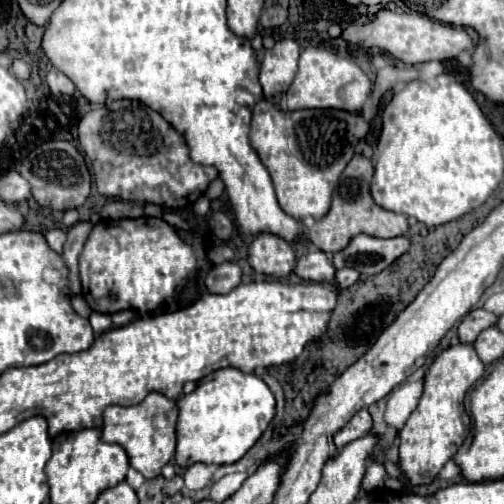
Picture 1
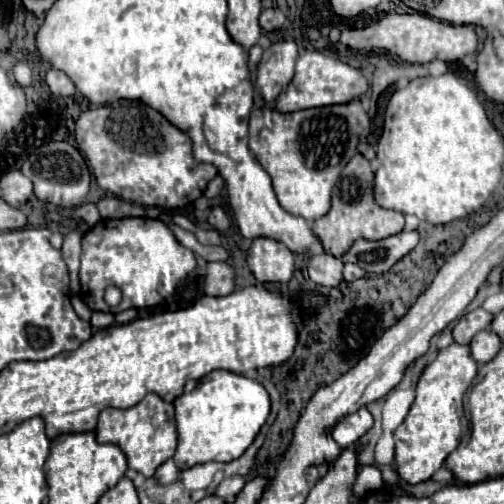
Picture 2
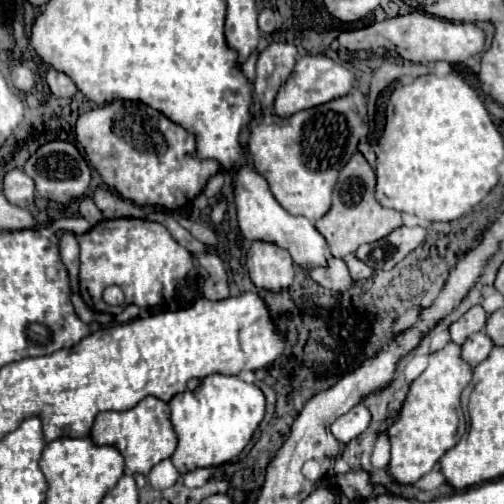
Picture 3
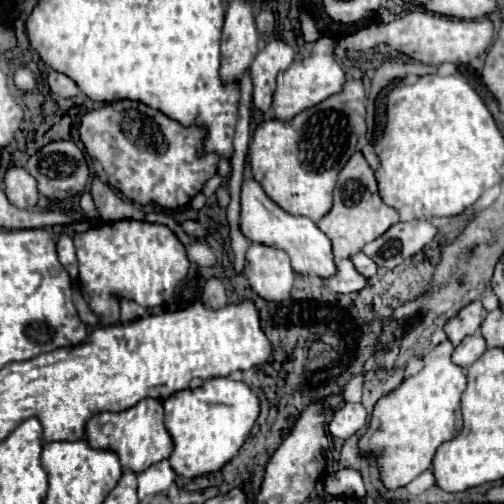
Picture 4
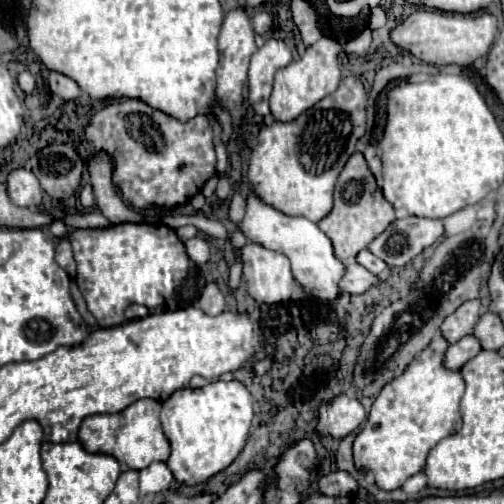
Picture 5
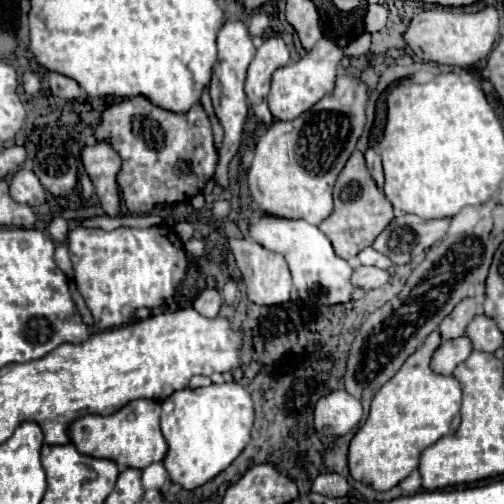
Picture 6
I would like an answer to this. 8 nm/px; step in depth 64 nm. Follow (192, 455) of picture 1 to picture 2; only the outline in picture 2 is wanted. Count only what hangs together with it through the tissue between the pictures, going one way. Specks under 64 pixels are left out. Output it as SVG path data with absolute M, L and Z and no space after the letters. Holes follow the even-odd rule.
M214 370L212 376L174 400L178 448L174 462L180 470L204 462L232 462L254 442L270 416L270 396L266 388L248 376L230 370Z

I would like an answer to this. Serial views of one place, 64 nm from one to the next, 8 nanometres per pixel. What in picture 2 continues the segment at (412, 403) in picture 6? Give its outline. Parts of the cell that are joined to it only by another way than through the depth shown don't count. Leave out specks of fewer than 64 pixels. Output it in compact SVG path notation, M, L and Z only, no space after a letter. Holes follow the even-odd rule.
M452 344L438 352L436 360L426 366L416 384L416 400L406 420L396 428L396 470L408 484L420 484L432 478L432 474L444 464L448 454L460 444L462 428L458 416L458 402L478 374L478 362L472 358L470 346Z

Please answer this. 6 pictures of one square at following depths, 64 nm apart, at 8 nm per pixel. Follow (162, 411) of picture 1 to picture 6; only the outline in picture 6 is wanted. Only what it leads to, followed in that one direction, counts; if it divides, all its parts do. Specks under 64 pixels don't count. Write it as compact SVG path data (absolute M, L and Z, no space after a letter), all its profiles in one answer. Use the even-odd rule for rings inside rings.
M132 400L122 410L100 416L88 414L70 426L70 438L76 448L88 456L114 460L120 468L146 468L152 462L164 460L168 444L160 432L160 402L156 400Z

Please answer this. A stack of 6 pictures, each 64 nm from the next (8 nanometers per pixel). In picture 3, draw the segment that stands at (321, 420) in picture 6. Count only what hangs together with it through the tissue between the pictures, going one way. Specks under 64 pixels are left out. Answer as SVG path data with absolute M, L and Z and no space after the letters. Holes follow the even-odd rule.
M358 404L356 408L352 408L348 414L340 416L334 424L332 424L332 434L338 442L348 444L350 440L358 438L368 426L370 426L370 412L364 404Z

